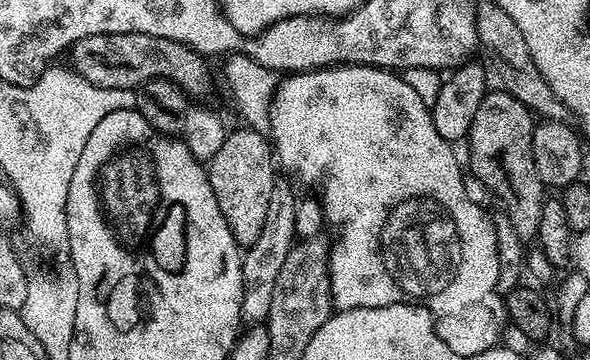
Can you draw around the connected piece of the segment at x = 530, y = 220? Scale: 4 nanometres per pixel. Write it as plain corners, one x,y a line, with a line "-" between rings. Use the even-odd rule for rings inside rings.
488,91
477,108
469,134
471,173
503,204
513,231
523,243
536,236
545,200
545,186
533,163
533,131
537,121
524,103
504,91

